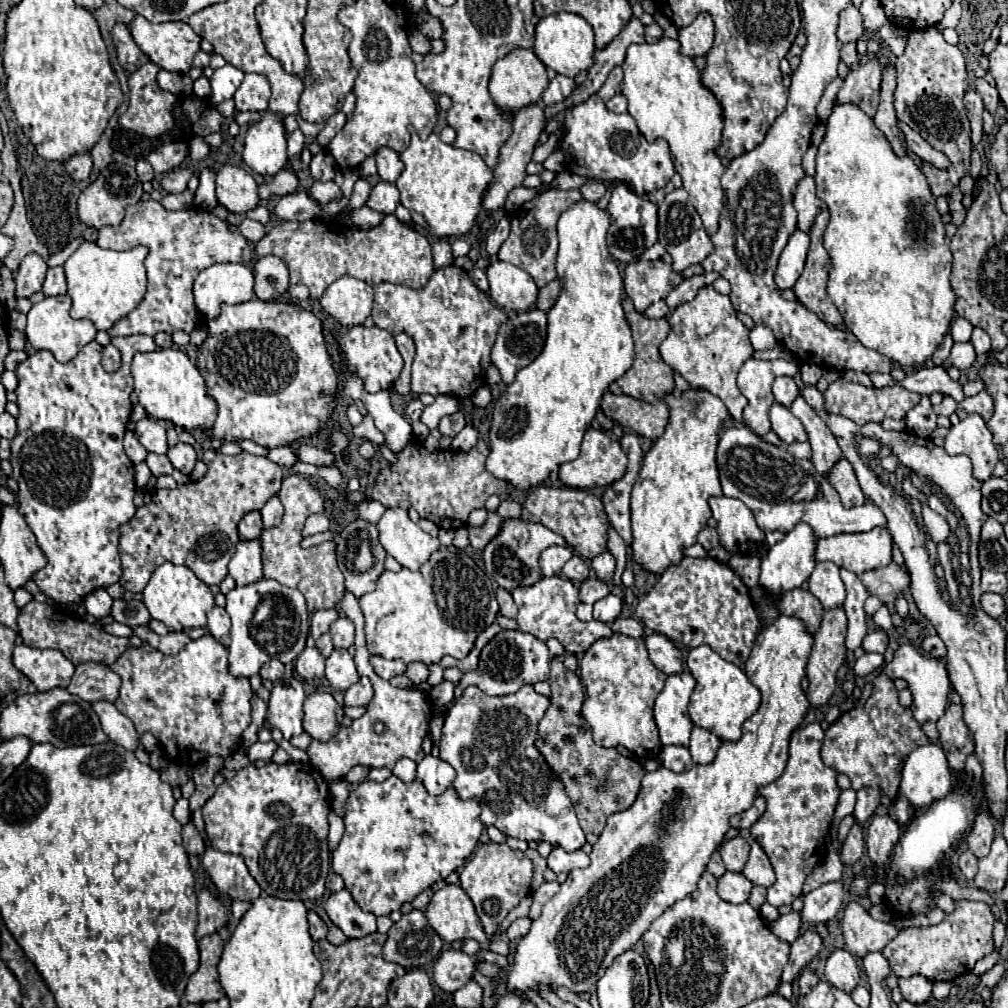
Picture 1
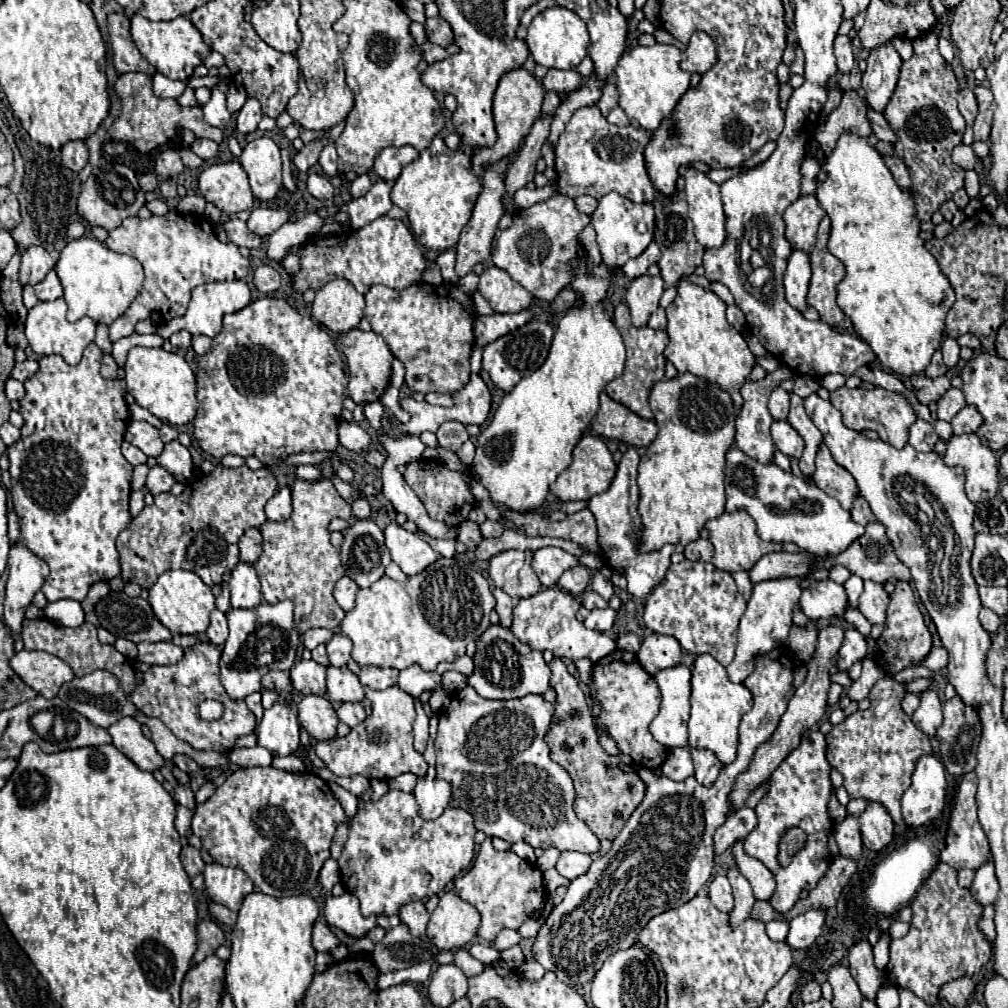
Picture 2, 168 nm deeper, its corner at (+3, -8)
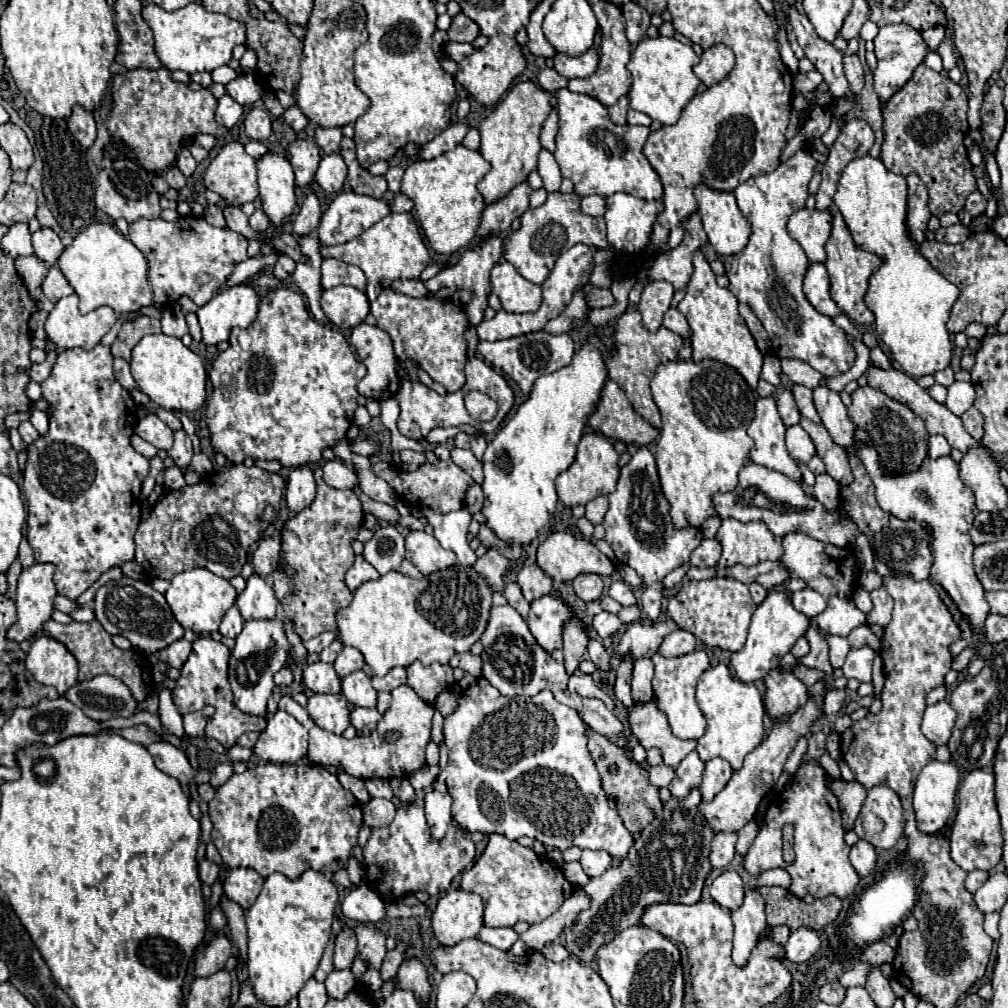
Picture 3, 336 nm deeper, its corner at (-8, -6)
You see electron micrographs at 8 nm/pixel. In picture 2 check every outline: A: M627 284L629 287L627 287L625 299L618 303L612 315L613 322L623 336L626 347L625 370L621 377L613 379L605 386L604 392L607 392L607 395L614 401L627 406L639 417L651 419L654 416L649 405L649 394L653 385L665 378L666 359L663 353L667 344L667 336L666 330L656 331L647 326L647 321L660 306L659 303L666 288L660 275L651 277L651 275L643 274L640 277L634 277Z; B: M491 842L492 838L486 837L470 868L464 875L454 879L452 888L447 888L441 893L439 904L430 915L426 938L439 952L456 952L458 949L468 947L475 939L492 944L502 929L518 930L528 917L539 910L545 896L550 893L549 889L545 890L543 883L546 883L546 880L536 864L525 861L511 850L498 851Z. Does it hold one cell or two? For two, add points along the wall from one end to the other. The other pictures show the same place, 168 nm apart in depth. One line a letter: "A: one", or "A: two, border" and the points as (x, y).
A: two, border (622, 302), (628, 307), (632, 324), (634, 326), (646, 326)
B: two, border (452, 888), (480, 916), (480, 923), (476, 933), (477, 938)

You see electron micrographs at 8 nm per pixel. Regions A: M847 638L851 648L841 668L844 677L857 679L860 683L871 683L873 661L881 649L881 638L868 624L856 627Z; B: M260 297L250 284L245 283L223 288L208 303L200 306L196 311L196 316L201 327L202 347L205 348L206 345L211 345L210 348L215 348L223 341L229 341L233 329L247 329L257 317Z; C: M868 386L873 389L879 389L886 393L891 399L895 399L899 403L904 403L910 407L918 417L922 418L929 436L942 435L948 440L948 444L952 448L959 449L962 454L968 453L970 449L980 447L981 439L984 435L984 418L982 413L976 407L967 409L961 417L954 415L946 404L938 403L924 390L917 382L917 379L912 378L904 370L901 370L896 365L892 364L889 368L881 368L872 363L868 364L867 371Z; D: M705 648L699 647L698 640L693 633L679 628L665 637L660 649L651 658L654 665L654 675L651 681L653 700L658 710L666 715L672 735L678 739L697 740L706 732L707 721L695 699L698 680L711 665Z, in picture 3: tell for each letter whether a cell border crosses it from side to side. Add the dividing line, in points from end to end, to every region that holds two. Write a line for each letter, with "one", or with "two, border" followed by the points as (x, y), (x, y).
A: two, border (851, 648), (869, 646), (877, 652)
B: one
C: two, border (961, 417), (962, 425), (980, 441)
D: two, border (698, 646), (694, 650), (677, 656), (665, 656), (659, 652), (657, 653)

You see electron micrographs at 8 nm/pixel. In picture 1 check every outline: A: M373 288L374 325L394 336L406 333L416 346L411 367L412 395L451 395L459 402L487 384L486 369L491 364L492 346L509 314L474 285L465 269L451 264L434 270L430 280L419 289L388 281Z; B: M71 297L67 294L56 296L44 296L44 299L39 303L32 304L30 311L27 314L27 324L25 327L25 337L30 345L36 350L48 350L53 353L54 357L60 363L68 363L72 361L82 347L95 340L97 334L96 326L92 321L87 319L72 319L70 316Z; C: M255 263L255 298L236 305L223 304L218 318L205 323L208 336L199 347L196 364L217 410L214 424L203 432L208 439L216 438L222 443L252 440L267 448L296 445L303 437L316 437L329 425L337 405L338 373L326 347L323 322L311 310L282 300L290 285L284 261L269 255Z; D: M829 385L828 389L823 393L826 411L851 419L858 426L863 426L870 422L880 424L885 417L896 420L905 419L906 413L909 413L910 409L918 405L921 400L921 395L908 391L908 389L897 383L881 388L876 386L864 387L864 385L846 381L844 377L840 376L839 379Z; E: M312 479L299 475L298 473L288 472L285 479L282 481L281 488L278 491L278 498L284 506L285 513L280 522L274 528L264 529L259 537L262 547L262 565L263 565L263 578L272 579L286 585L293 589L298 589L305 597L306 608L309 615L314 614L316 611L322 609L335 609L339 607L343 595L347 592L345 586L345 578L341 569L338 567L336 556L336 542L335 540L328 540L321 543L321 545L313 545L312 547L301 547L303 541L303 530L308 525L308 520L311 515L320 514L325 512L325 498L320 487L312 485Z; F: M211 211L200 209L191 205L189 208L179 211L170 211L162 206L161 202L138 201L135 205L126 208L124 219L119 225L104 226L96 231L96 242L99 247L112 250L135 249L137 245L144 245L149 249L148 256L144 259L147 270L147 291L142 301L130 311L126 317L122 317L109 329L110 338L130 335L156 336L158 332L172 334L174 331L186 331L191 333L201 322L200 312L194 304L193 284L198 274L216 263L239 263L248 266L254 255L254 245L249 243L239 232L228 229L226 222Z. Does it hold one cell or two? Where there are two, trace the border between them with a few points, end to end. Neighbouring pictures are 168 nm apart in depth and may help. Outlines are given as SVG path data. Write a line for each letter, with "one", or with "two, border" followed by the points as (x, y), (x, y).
A: one
B: one
C: two, border (255, 298), (263, 300), (281, 299)
D: one
E: one
F: one

